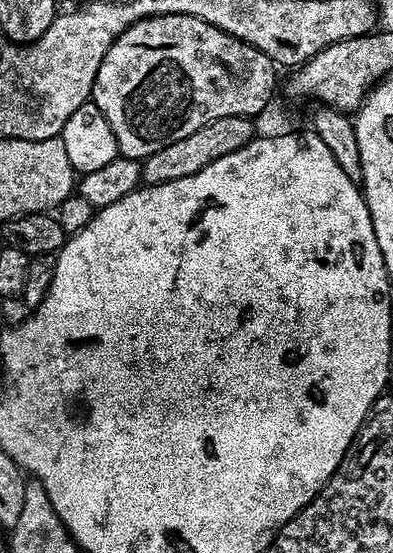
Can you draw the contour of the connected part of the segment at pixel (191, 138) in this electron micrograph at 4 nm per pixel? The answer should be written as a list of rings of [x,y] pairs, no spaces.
[[[226,116],[201,126],[201,130],[193,130],[193,134],[188,134],[186,138],[180,138],[177,142],[165,146],[165,150],[157,150],[157,154],[149,154],[146,160],[142,161],[142,183],[164,184],[173,182],[177,178],[189,178],[197,174],[197,170],[205,170],[209,162],[225,158],[225,154],[233,154],[241,150],[241,146],[245,146],[250,140],[256,139],[255,123],[256,121],[250,116]]]

